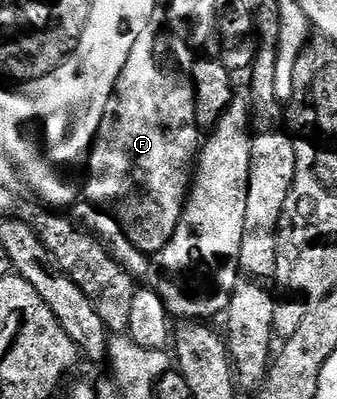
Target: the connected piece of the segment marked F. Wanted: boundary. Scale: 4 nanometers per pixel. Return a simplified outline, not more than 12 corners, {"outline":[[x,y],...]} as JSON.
{"outline":[[147,27],[106,101],[87,202],[145,253],[202,146],[193,48]]}

